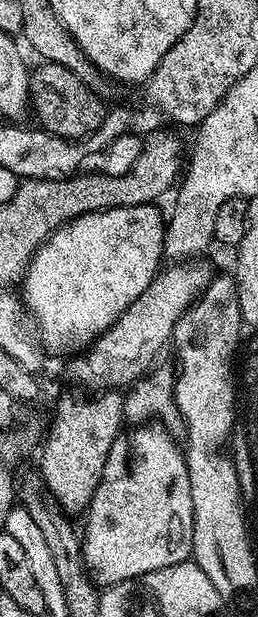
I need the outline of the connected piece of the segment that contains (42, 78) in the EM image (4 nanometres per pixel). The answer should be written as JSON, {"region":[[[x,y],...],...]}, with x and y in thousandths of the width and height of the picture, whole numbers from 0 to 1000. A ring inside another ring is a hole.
{"region":[[[159,99],[155,109],[116,120],[116,172],[140,178],[140,191],[159,206],[229,224],[322,227],[403,198],[407,160],[341,143],[306,123],[271,117],[240,104]]]}

